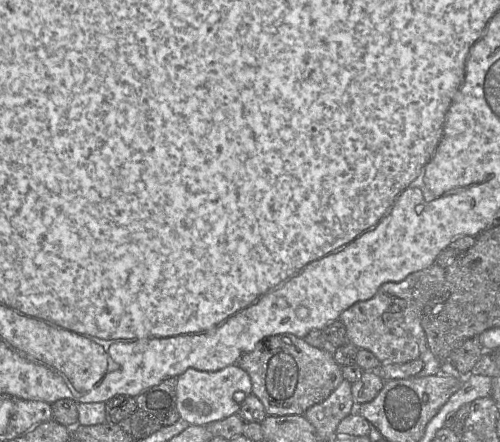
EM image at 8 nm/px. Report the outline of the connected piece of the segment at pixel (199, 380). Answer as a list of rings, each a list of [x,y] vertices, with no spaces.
[[[236,363],[213,372],[189,368],[176,379],[175,407],[180,418],[190,425],[209,425],[239,412],[240,405],[233,399],[235,392],[252,394],[248,373]]]

